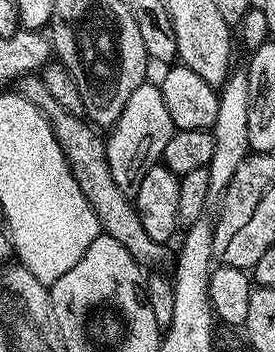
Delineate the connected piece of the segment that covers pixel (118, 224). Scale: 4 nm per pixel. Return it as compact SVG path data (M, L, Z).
M32 75L19 78L17 91L22 97L29 99L29 103L37 106L47 117L47 122L53 127L53 135L57 139L65 159L71 165L71 173L74 174L85 199L89 199L89 203L99 219L102 232L108 237L117 239L117 243L124 245L129 251L129 255L133 255L133 259L138 261L140 266L162 266L159 264L166 259L168 246L162 241L154 241L149 239L149 235L145 235L145 227L141 227L141 219L137 215L132 198L123 193L121 187L117 187L117 183L113 183L113 175L109 171L107 162L107 147L104 138L98 137L95 134L98 132L78 114L65 111L65 107L61 107L61 103L57 103L57 99L53 99L53 95L49 95L42 76Z

